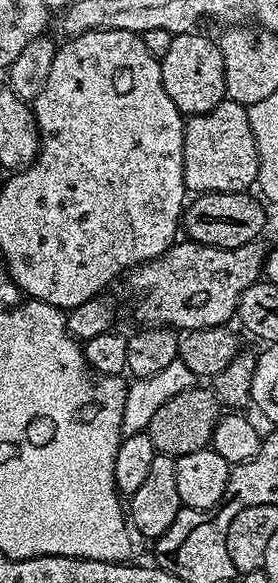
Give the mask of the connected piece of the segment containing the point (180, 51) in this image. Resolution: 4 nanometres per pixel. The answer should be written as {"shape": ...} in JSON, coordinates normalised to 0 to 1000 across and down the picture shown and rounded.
{"shape":[[[716,53],[676,57],[629,57],[619,74],[604,81],[604,94],[576,101],[583,113],[583,141],[590,156],[604,156],[604,170],[633,177],[644,194],[658,197],[694,197],[701,194],[745,194],[763,190],[791,175],[817,172],[813,137],[806,136],[806,94],[795,75],[755,63],[737,63]]]}

